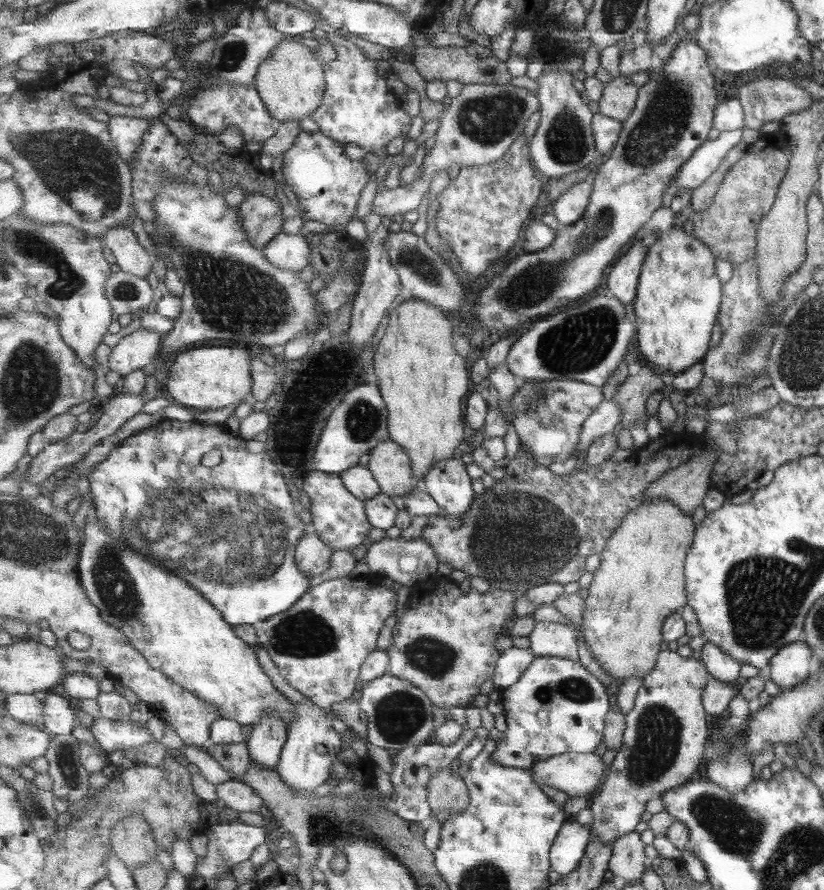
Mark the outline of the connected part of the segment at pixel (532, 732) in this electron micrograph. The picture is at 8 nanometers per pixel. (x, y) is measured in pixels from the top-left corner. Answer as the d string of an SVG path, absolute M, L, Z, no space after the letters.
M537 657L513 686L501 690L503 715L508 725L504 739L494 754L496 763L529 770L538 758L551 758L565 753L591 754L604 743L606 718L613 702L601 680L597 680L581 662L570 658Z

